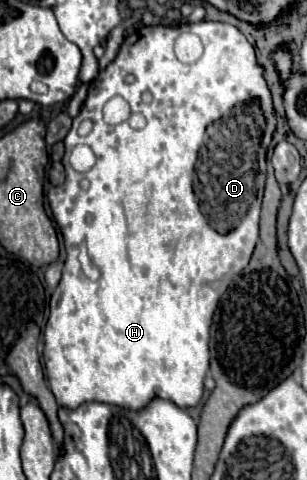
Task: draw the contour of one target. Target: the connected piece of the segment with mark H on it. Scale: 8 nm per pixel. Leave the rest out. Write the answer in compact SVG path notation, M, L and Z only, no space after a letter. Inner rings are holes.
M200 21L200 23L192 23L192 25L184 25L184 27L164 27L164 25L150 25L150 27L140 27L138 31L126 35L116 59L106 67L106 69L100 69L98 77L92 81L92 91L88 91L88 97L78 113L78 117L74 119L72 123L72 129L68 131L68 135L64 137L64 145L66 145L66 153L64 153L64 167L66 167L66 181L64 185L60 187L52 187L48 191L48 201L50 201L50 209L52 209L52 215L64 235L64 247L66 247L66 261L64 261L64 269L62 269L62 279L58 283L58 287L54 289L52 297L50 297L50 315L48 315L48 323L46 323L46 329L44 329L44 365L46 365L46 377L50 375L50 391L52 395L56 397L56 403L60 407L68 407L68 409L76 409L80 403L86 403L86 401L102 401L102 403L112 403L112 405L120 405L120 407L128 407L128 409L142 409L146 407L146 403L154 397L162 397L162 399L168 399L172 403L176 403L178 407L194 407L198 405L198 401L202 399L202 393L204 393L204 377L208 373L208 339L210 339L210 323L212 323L212 315L216 311L216 305L218 305L222 293L226 293L232 283L232 279L248 265L250 257L252 257L252 251L254 251L254 245L258 241L258 205L254 205L246 217L236 225L236 229L228 231L226 235L214 231L206 217L200 213L200 207L198 207L198 201L196 201L196 195L194 195L194 189L192 189L192 177L194 177L194 163L196 163L196 157L198 157L198 149L202 147L204 143L204 135L206 135L206 127L226 115L230 115L232 107L236 103L244 103L252 97L258 97L262 101L262 111L266 113L266 121L268 121L268 127L276 127L277 119L272 105L272 95L270 95L270 89L262 77L262 67L256 63L256 55L254 55L254 47L246 41L246 37L232 25L228 23L218 23L218 21ZM182 31L192 31L196 33L202 43L204 43L204 55L200 57L200 61L196 63L180 63L174 55L174 41L176 37L182 33ZM126 75L134 75L134 81L128 83L126 81ZM112 95L120 95L120 97L126 97L126 101L130 103L130 109L132 113L140 113L144 115L146 119L146 125L142 129L132 129L128 123L120 123L120 125L106 125L102 121L102 105L112 97ZM144 95L150 95L148 99L144 99ZM82 119L90 119L94 123L94 129L86 135L86 137L80 137L76 133L78 125ZM80 143L86 143L96 157L96 165L86 171L86 173L78 173L74 171L70 165L68 165L68 155L70 151L80 145ZM86 243L88 247L88 255L106 255L106 265L100 265L100 279L98 281L90 281L84 273L82 273L82 267L80 267L80 261L78 261L78 249L80 245Z

